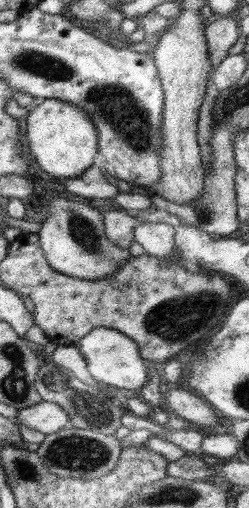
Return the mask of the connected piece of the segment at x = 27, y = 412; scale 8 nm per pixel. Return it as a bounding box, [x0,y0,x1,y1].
[16,400,72,435]

